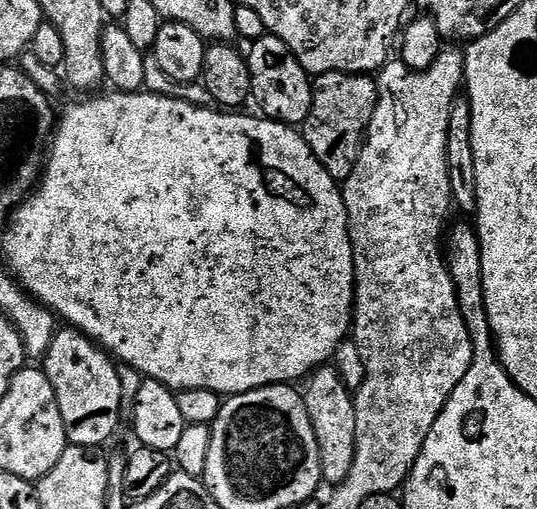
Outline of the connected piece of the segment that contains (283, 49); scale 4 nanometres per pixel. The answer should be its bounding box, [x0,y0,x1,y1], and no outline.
[250,33,314,125]

